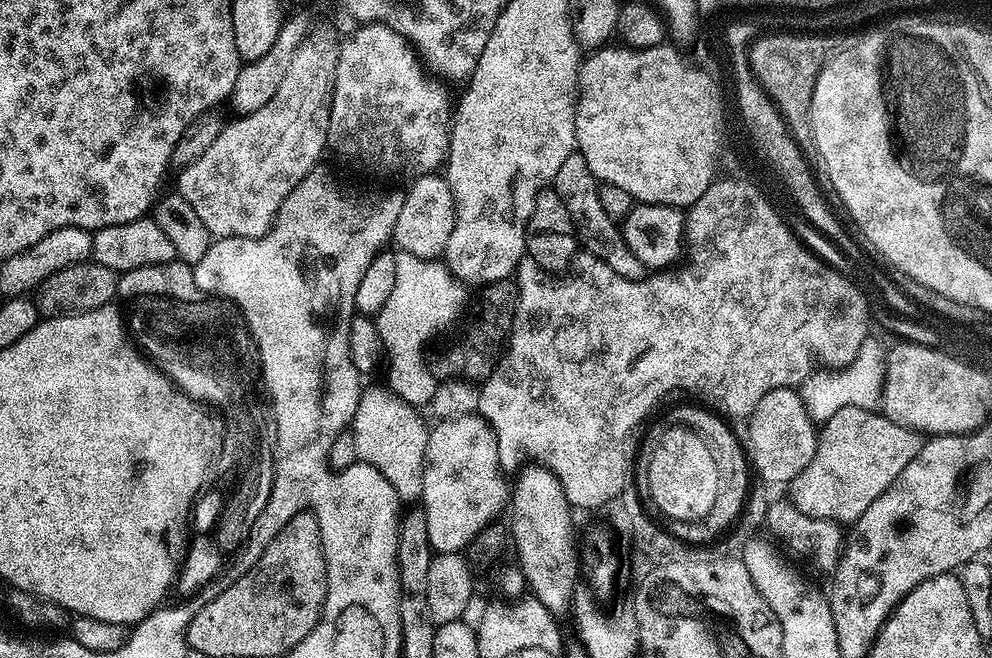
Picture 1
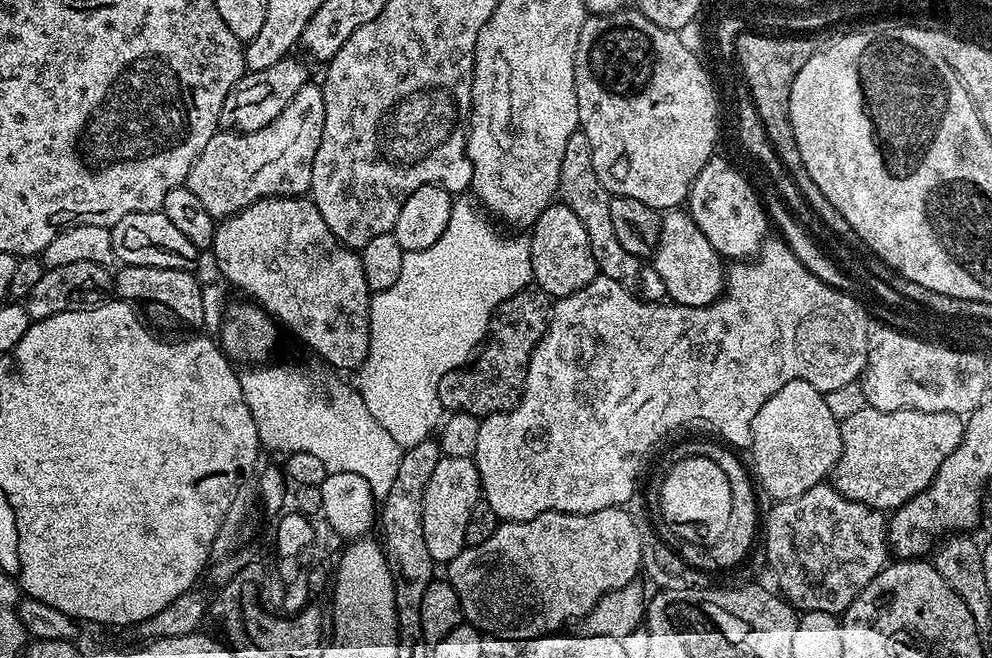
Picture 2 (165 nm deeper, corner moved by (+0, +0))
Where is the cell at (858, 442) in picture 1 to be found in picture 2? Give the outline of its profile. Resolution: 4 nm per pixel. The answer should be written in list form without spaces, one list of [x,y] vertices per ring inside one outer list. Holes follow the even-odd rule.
[[[867,406],[859,410],[856,414],[850,415],[842,421],[840,433],[842,434],[842,450],[840,457],[834,469],[834,487],[841,496],[845,496],[848,500],[856,500],[860,504],[865,504],[868,508],[877,510],[895,510],[901,508],[903,504],[914,499],[920,492],[925,492],[935,480],[938,470],[944,467],[946,458],[950,457],[957,446],[962,443],[964,438],[965,421],[961,417],[950,414],[949,412],[923,412],[922,410],[894,410],[887,412],[886,410],[878,410],[871,406]]]

